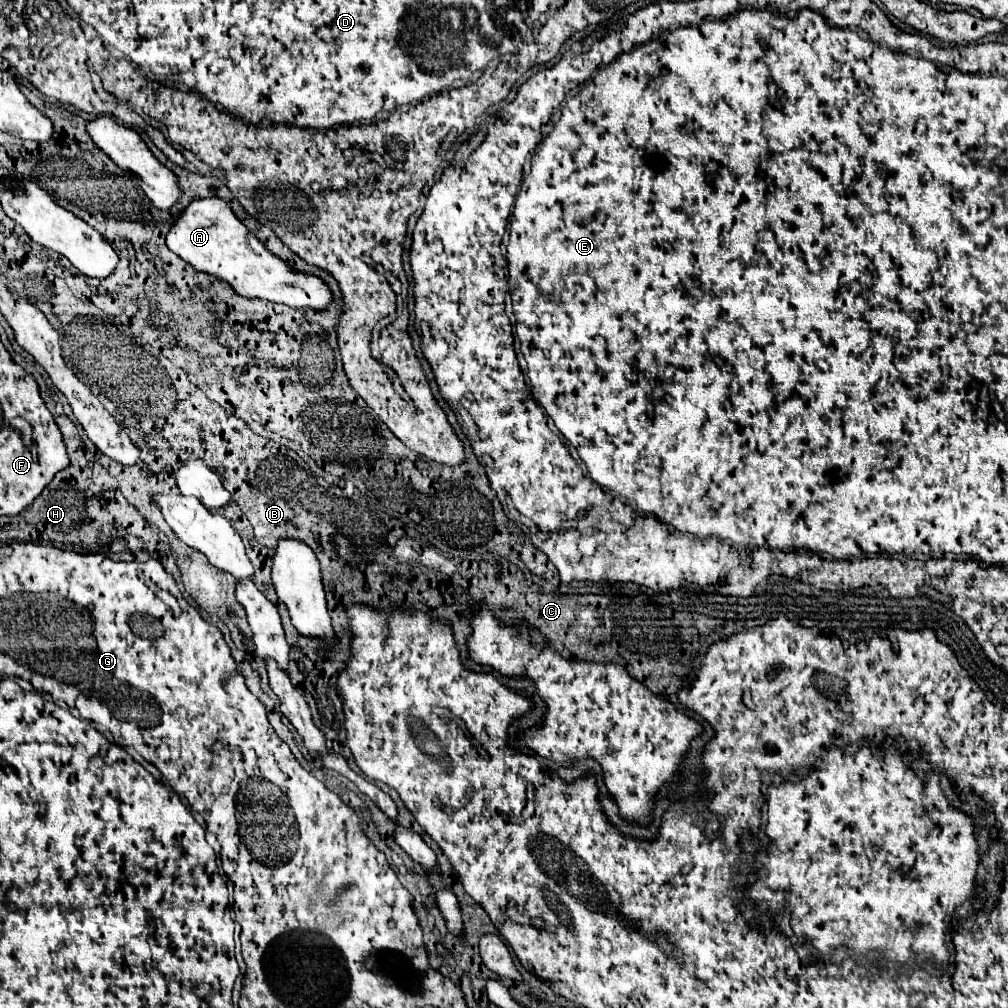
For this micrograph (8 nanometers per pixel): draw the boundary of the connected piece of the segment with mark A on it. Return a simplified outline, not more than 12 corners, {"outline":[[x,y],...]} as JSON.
{"outline":[[219,197],[193,199],[167,247],[237,295],[311,309],[319,277],[269,253]]}

